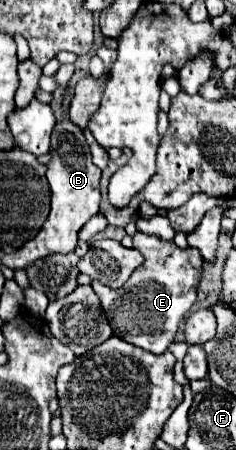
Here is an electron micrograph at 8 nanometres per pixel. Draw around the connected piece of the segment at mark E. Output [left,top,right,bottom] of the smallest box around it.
[91,233,203,355]

